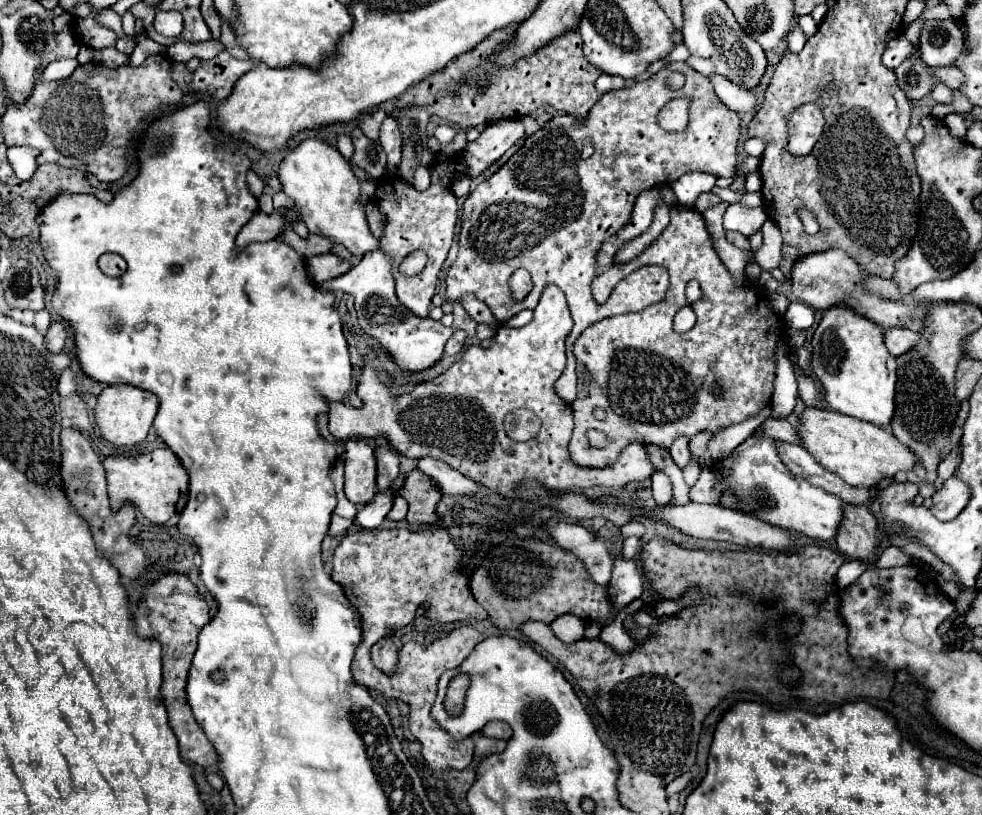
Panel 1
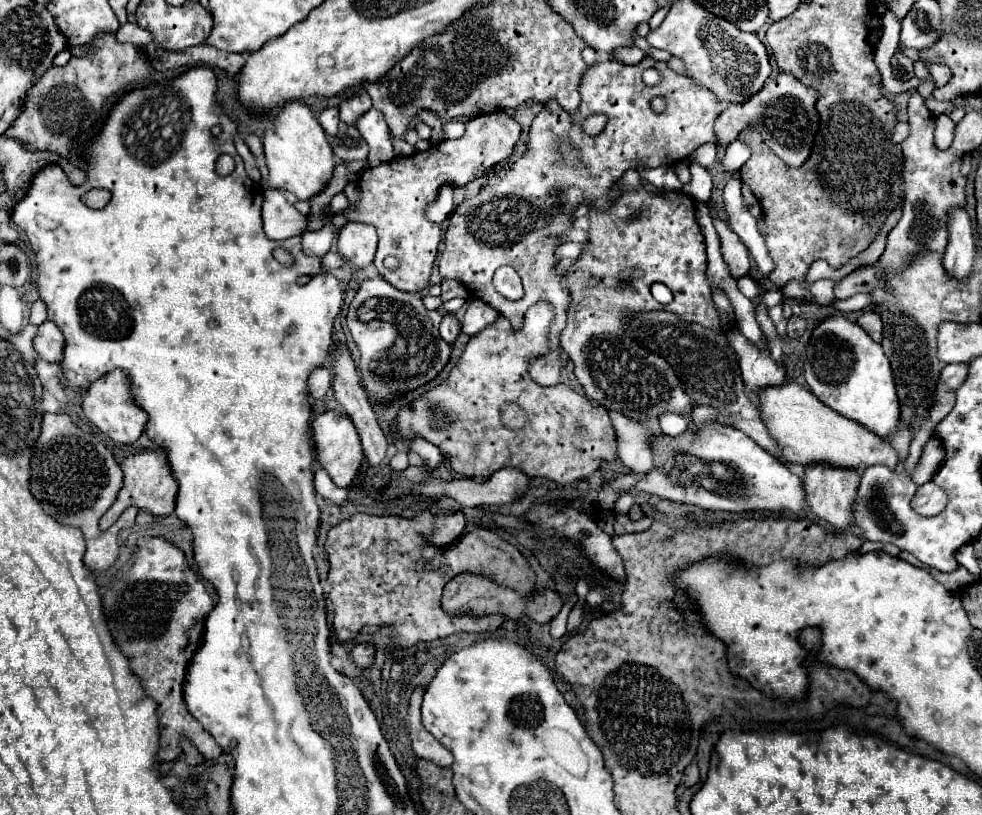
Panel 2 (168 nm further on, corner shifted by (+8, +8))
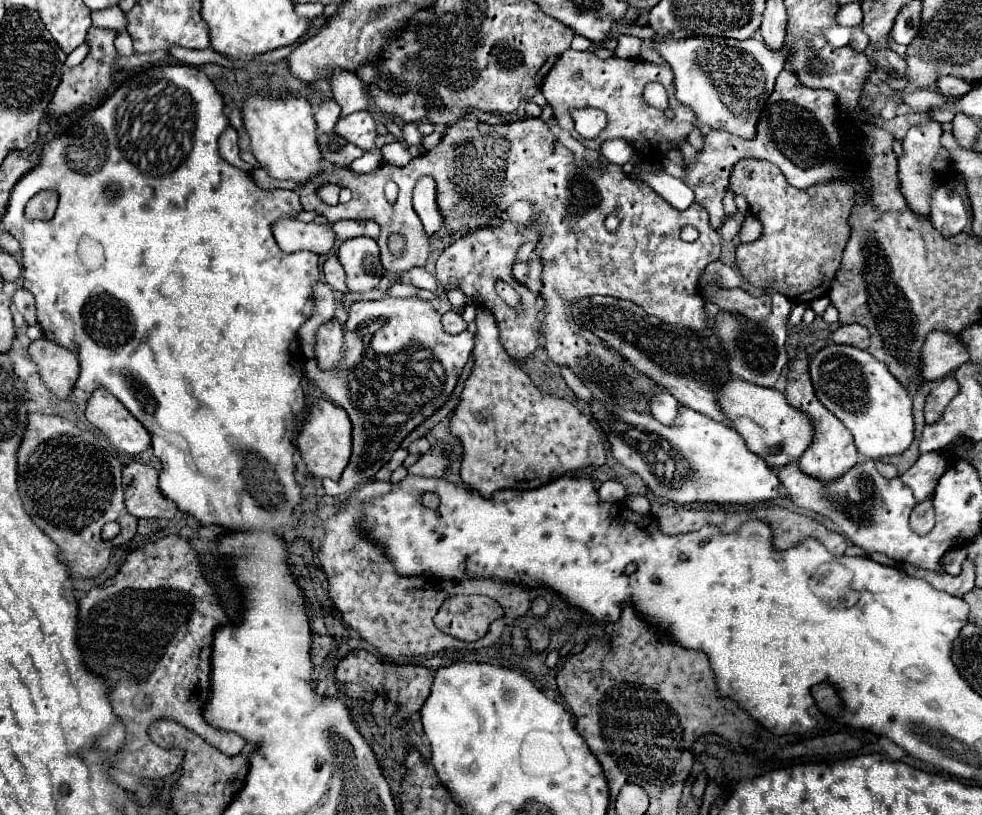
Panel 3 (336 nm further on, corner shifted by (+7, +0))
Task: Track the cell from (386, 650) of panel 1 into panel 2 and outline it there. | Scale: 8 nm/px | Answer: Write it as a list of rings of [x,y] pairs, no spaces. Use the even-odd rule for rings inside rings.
[[[370,643],[356,645],[356,647],[350,651],[350,659],[352,659],[352,663],[354,663],[358,669],[368,669],[368,667],[374,663],[374,647],[372,647]]]

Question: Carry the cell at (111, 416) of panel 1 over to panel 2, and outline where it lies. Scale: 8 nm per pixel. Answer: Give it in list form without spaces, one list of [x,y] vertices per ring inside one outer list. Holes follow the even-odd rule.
[[[114,369],[110,373],[102,375],[100,379],[96,379],[88,387],[86,397],[82,401],[82,409],[84,409],[84,415],[102,433],[106,433],[116,443],[124,443],[124,445],[138,441],[138,437],[142,435],[146,421],[148,421],[148,415],[132,401],[132,395],[130,395],[130,389],[128,389],[128,377],[124,377],[124,371],[120,371],[120,369]]]

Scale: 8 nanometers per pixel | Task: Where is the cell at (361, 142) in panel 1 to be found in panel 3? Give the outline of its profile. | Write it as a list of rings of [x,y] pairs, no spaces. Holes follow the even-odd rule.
[[[321,133],[319,135],[319,147],[321,147],[323,159],[327,159],[335,165],[341,165],[341,167],[351,165],[351,161],[355,161],[357,157],[363,155],[363,151],[357,145],[345,141],[337,133],[331,133],[331,135]]]

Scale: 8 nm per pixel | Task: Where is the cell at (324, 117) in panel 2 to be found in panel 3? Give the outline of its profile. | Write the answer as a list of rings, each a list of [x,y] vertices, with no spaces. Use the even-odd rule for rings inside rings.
[[[329,99],[329,101],[321,103],[319,111],[315,113],[315,121],[317,121],[319,131],[333,133],[335,131],[335,123],[339,119],[339,113],[341,113],[341,107],[335,103],[335,99]]]

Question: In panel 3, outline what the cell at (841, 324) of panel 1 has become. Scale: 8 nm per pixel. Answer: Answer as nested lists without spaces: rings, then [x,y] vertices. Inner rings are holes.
[[[825,345],[809,361],[817,399],[851,431],[855,447],[869,459],[903,453],[913,441],[913,405],[907,389],[889,373],[885,363],[853,345]]]

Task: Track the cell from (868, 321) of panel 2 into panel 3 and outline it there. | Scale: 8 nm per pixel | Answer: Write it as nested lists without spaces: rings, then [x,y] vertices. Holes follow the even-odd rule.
[[[841,325],[833,335],[831,341],[833,343],[843,343],[843,345],[855,345],[859,349],[867,349],[869,347],[869,329],[865,329],[863,325]]]

